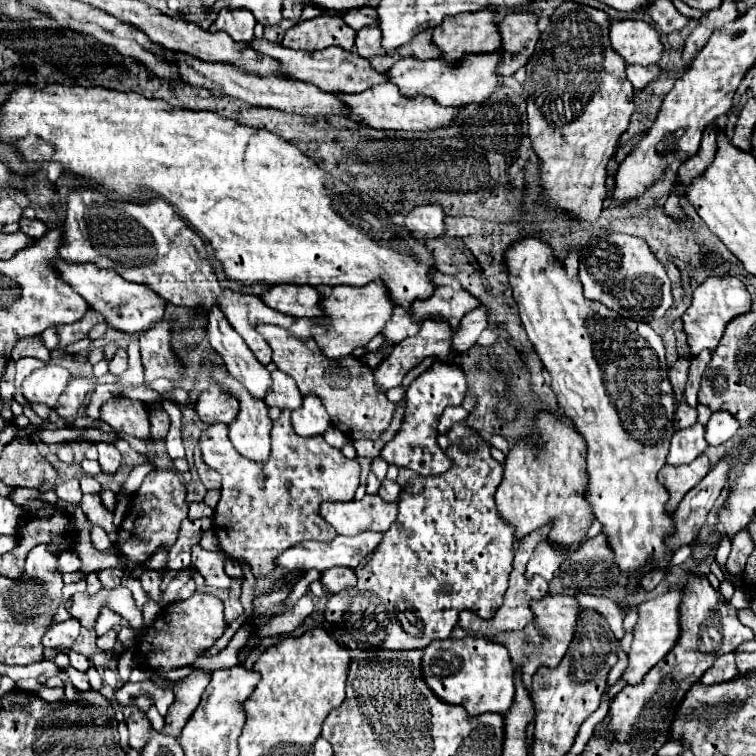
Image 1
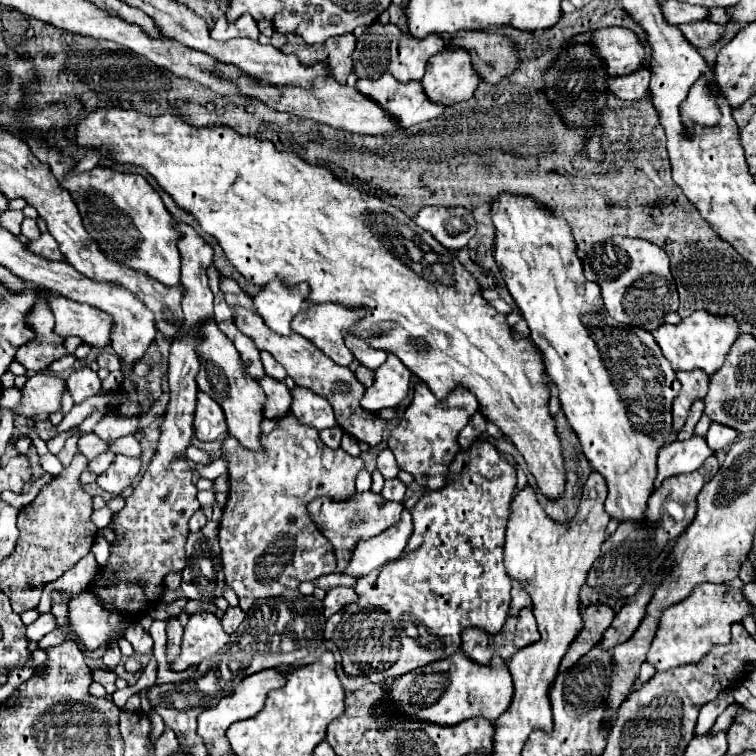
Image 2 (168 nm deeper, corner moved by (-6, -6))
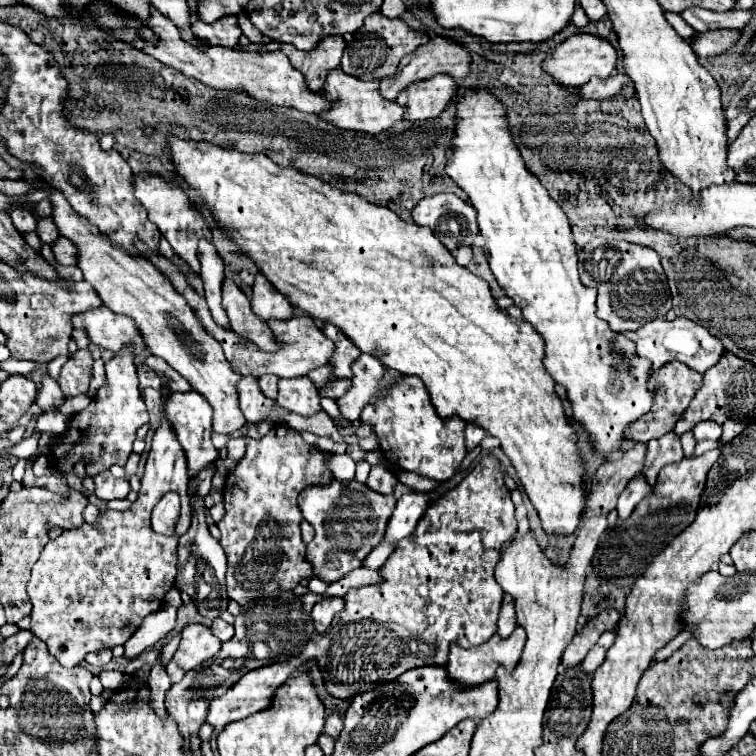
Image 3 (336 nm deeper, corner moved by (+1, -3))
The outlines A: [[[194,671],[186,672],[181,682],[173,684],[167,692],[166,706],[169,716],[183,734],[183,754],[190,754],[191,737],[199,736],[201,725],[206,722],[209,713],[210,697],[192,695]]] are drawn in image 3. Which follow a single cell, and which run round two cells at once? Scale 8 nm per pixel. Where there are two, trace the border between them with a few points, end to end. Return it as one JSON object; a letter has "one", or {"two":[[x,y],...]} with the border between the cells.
{"A":"one"}

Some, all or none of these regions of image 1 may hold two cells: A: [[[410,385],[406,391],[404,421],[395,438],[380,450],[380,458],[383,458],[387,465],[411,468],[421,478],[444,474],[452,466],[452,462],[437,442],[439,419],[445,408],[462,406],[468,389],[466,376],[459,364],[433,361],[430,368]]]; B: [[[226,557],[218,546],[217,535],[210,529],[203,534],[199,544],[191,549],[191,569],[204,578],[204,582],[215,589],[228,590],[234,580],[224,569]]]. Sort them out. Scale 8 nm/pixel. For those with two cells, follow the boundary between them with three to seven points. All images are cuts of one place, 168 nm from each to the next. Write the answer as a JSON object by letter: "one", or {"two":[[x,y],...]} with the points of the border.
{"A":"one","B":{"two":[[199,544],[205,549],[217,551],[222,555]]}}

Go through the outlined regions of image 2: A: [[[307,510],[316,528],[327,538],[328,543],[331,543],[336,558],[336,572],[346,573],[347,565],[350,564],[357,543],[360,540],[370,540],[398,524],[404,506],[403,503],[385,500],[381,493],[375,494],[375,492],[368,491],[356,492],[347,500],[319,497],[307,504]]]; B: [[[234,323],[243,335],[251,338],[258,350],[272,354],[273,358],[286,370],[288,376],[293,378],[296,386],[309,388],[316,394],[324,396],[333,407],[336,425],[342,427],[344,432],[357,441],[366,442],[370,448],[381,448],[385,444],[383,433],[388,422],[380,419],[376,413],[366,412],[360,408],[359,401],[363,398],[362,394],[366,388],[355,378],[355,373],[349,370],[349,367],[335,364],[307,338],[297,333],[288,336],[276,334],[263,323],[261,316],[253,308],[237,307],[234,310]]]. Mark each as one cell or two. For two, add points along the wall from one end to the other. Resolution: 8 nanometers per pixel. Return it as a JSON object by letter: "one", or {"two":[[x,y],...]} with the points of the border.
{"A":"one","B":"one"}

